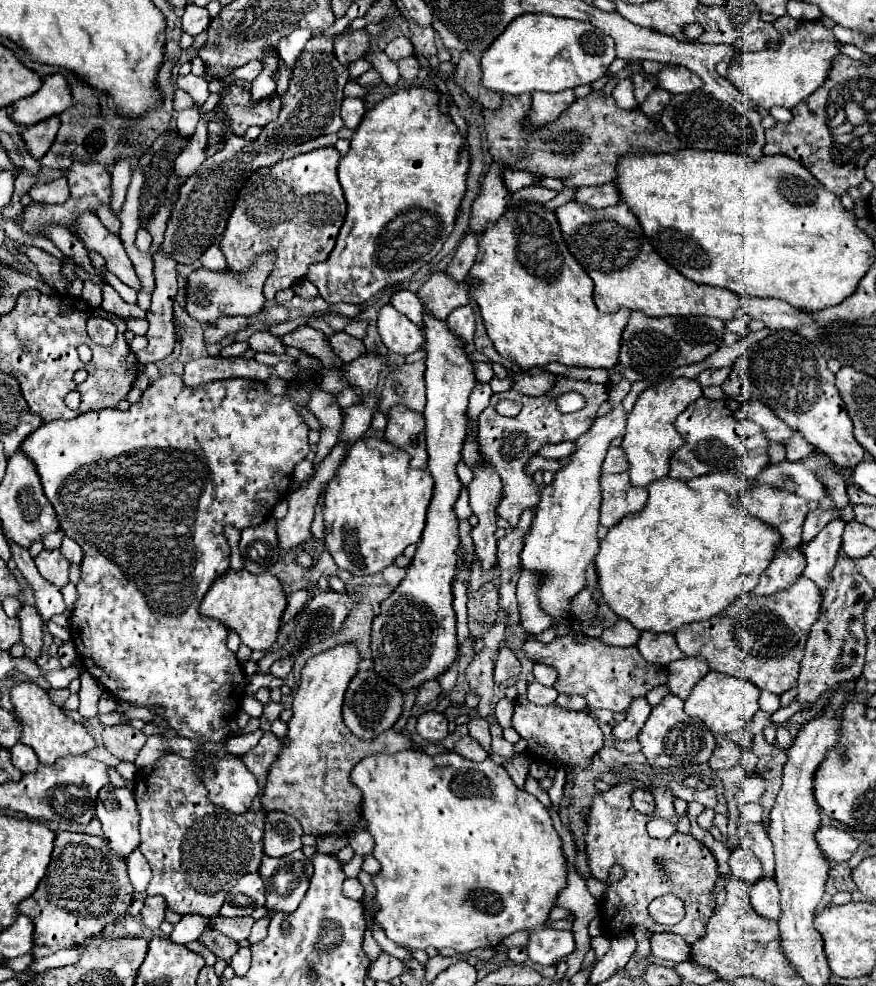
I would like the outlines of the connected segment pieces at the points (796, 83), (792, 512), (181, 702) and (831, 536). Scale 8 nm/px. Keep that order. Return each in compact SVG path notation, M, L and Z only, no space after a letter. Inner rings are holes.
M800 22L794 34L782 36L782 44L778 48L764 48L760 52L746 52L732 58L726 80L732 80L732 84L744 92L758 108L794 108L798 102L822 86L830 70L830 60L836 54L840 54L840 50L832 30L824 28L822 22Z
M756 484L754 490L744 496L744 506L750 514L756 514L760 520L774 526L782 534L782 544L786 548L802 542L802 524L808 514L804 498Z
M164 374L154 382L150 382L150 386L142 392L140 400L130 406L130 410L120 412L116 408L102 408L94 412L84 412L72 420L52 420L40 426L36 432L32 432L20 446L24 454L28 454L38 468L44 492L58 514L62 532L72 540L76 540L84 550L82 574L80 574L80 582L76 584L78 600L74 602L74 608L70 612L70 634L84 668L116 700L124 700L154 710L182 738L190 738L196 742L226 742L230 736L228 722L238 712L238 706L246 694L244 670L240 668L234 652L226 648L228 628L220 620L198 616L198 606L204 594L208 592L208 588L212 586L212 582L230 568L230 546L224 536L224 526L232 524L240 530L248 526L256 526L270 516L274 504L286 498L294 466L302 462L310 452L308 426L302 420L302 416L296 412L296 404L306 406L308 398L310 394L302 384L290 388L290 396L274 396L260 380L232 378L232 380L216 380L196 388L188 388L182 382L182 376Z
M834 518L828 522L824 530L820 530L804 548L806 554L806 568L804 576L816 582L822 590L830 582L830 570L834 568L840 552L840 542L842 542L842 530L846 522L842 518Z

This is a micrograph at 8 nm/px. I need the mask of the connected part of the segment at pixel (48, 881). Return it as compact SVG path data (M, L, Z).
M58 832L46 876L36 892L18 906L18 912L26 914L34 924L32 956L50 956L100 934L106 924L116 922L126 912L132 898L134 888L128 880L126 862L108 850L104 838Z

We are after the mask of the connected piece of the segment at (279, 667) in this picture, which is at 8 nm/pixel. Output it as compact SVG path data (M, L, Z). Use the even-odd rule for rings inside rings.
M286 658L286 660L277 660L270 667L270 673L274 674L277 678L286 678L290 670L292 670L292 660L290 660L290 658Z

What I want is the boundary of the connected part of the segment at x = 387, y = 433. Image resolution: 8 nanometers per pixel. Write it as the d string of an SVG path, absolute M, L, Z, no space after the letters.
M392 406L388 412L388 426L384 430L384 438L412 456L412 466L426 470L428 454L426 454L426 436L424 436L424 416L408 410L408 406Z

